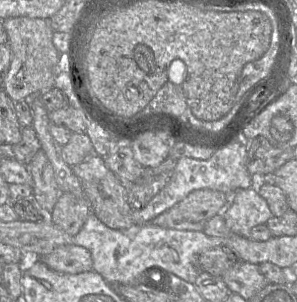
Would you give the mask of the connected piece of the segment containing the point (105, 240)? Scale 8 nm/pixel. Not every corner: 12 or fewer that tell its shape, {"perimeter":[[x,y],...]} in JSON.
{"perimeter":[[93,213],[72,237],[111,286],[157,269],[194,285],[203,231],[107,227]]}

